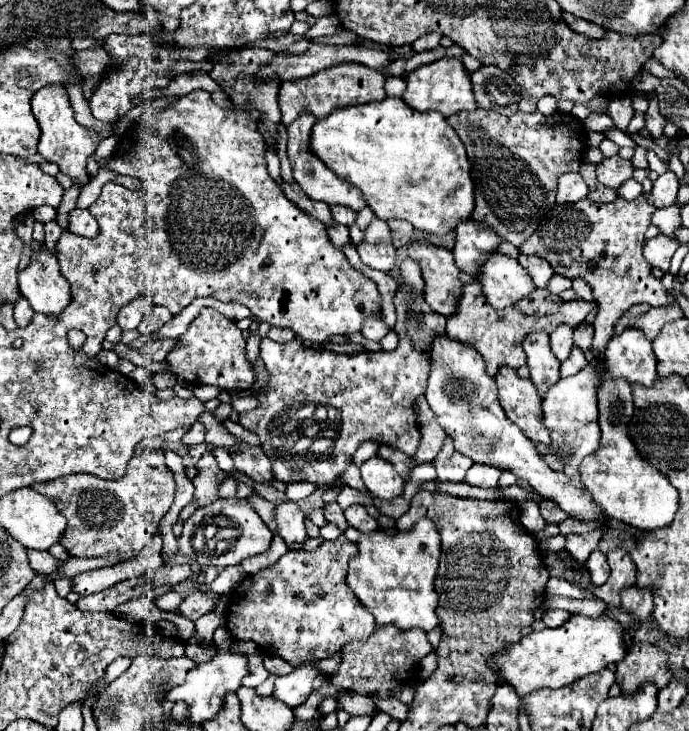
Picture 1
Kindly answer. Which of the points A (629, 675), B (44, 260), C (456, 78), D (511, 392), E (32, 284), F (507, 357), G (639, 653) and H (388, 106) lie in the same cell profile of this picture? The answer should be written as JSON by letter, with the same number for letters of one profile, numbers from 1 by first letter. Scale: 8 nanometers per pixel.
{"A":1,"B":2,"C":3,"D":4,"E":2,"F":5,"G":1,"H":6}

